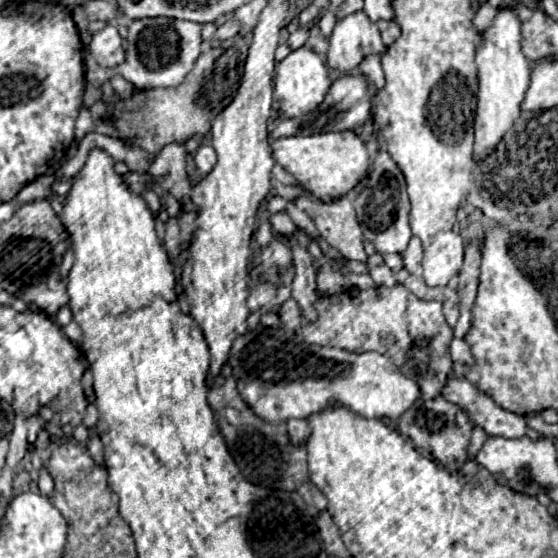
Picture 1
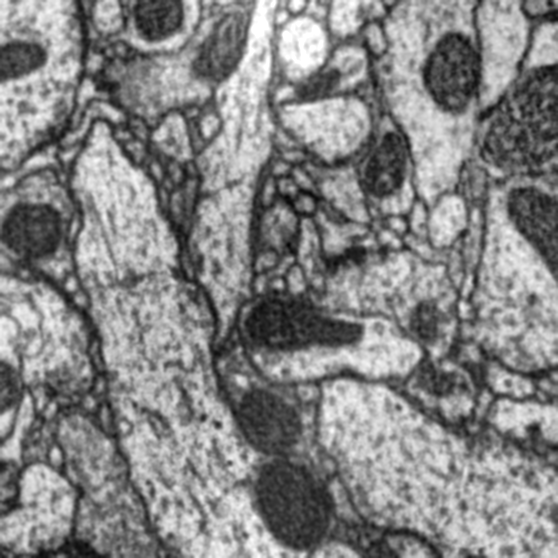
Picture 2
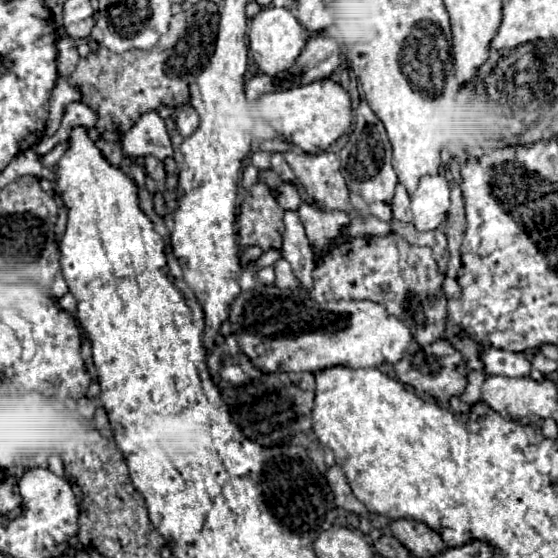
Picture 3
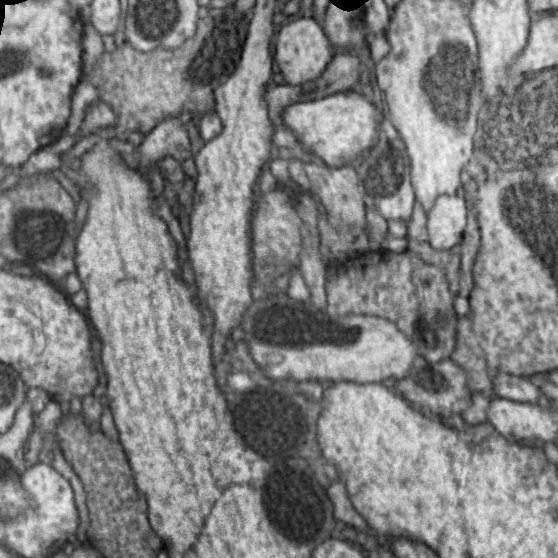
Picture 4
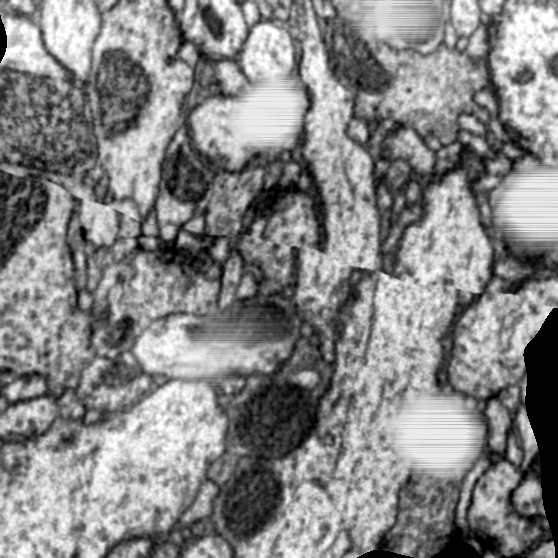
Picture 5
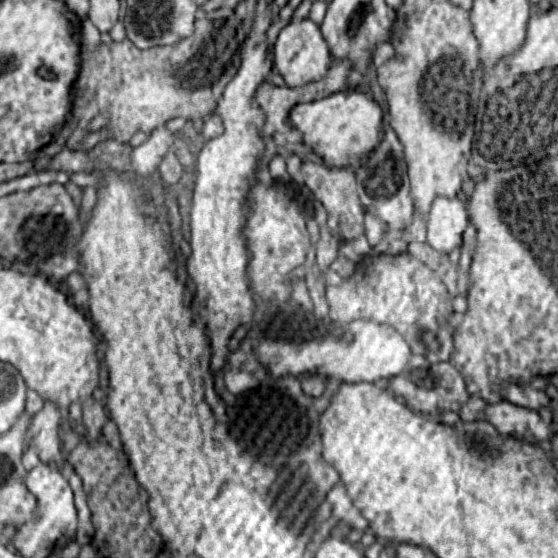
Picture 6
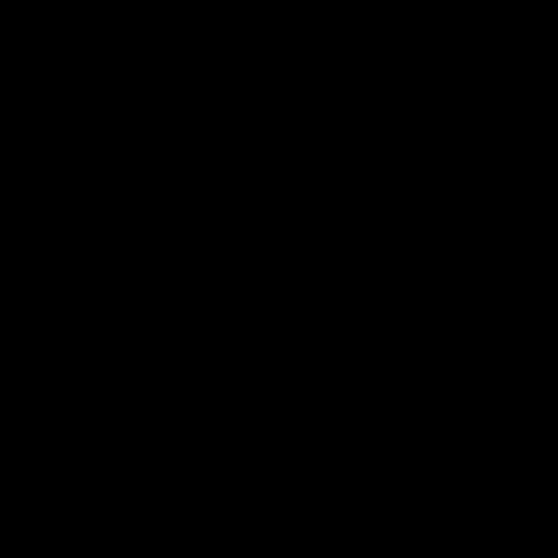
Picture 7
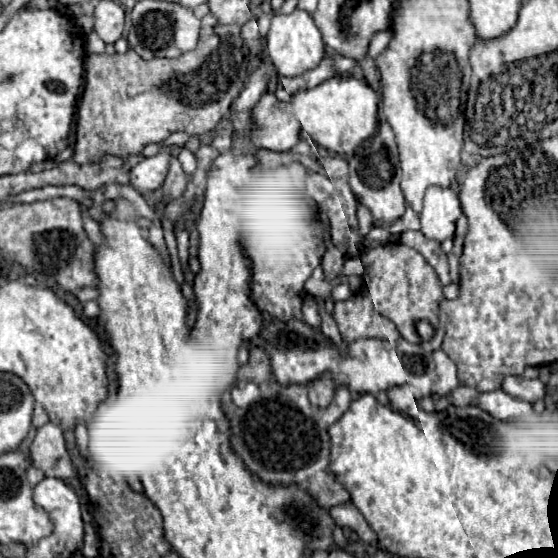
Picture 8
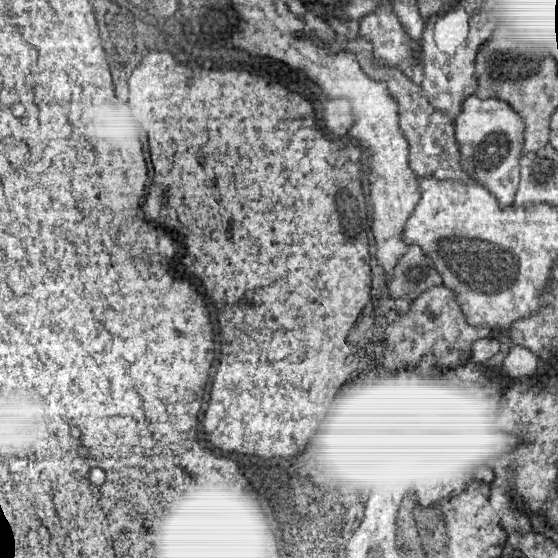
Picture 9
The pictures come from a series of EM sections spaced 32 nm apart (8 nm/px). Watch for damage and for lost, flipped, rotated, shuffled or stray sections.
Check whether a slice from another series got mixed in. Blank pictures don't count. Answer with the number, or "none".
9

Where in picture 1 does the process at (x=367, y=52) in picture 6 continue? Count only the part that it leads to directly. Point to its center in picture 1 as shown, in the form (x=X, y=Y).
(x=355, y=36)

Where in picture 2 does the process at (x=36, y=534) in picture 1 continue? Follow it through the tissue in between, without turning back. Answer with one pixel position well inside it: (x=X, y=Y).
(x=42, y=519)

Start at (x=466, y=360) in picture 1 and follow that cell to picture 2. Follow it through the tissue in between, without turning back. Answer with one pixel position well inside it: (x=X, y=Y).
(x=465, y=312)

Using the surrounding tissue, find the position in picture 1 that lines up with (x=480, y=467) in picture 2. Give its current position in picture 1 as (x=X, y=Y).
(x=471, y=507)

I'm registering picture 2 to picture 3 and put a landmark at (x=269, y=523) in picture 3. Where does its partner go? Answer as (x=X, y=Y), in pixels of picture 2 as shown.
(x=267, y=531)

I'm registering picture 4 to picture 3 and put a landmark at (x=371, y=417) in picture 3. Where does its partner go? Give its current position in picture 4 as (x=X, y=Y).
(x=375, y=432)

